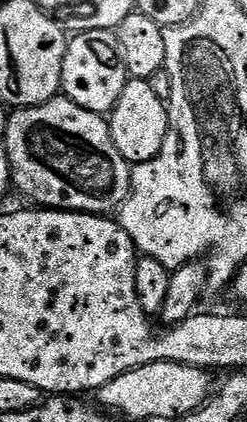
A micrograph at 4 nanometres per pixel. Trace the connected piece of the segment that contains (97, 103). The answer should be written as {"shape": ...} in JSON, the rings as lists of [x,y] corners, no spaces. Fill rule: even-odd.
{"shape":[[[81,30],[69,37],[66,56],[62,60],[60,89],[63,97],[69,98],[71,102],[86,108],[90,112],[108,116],[118,104],[118,96],[122,96],[122,88],[126,88],[129,77],[126,68],[126,56],[122,56],[122,44],[116,33],[110,30]]]}

